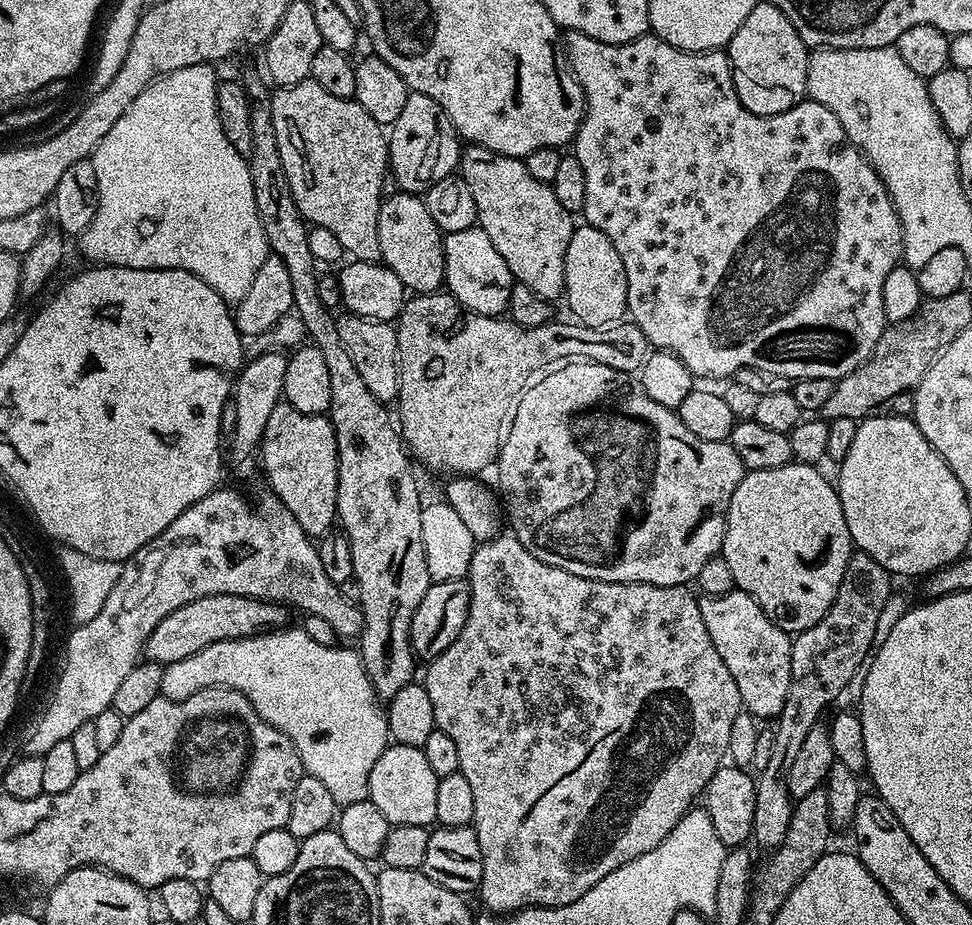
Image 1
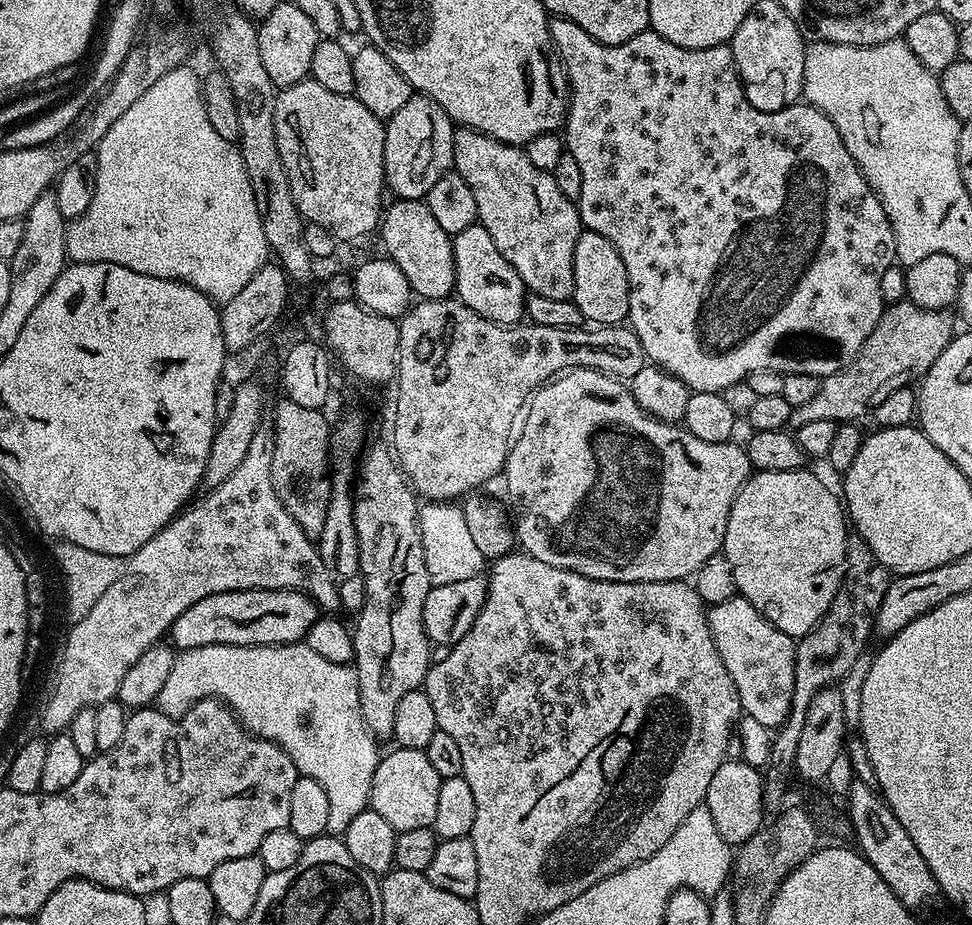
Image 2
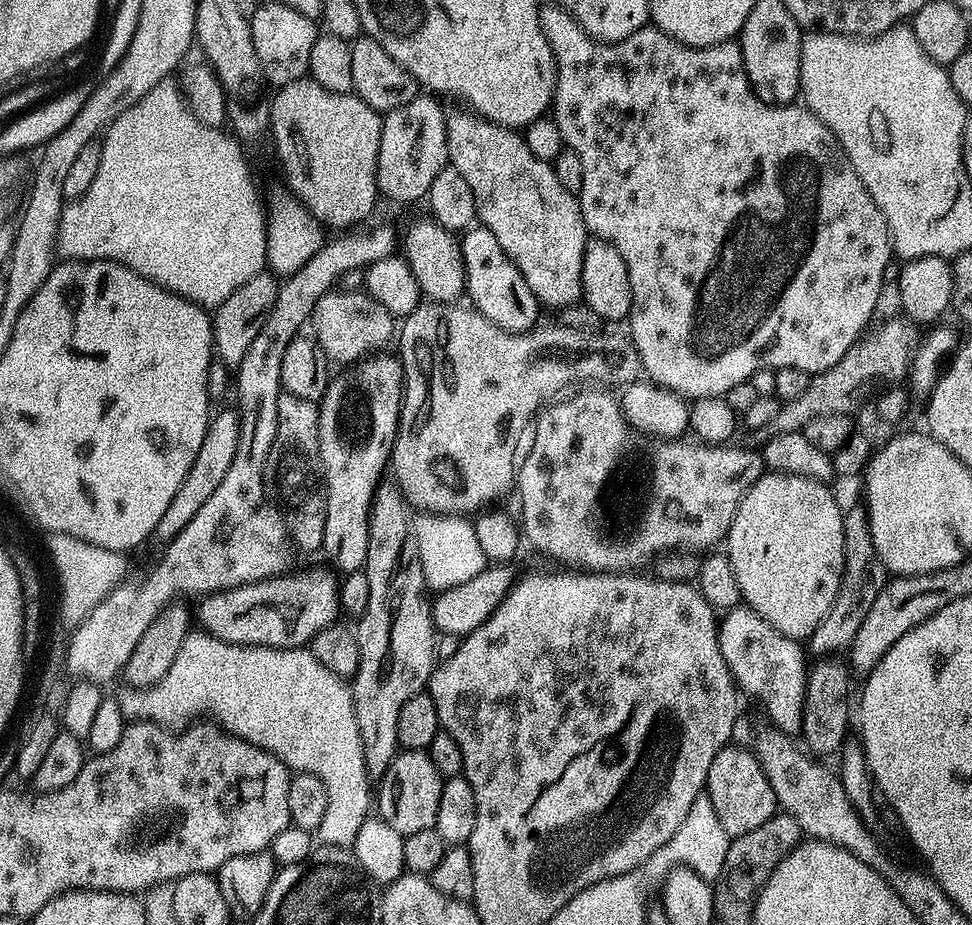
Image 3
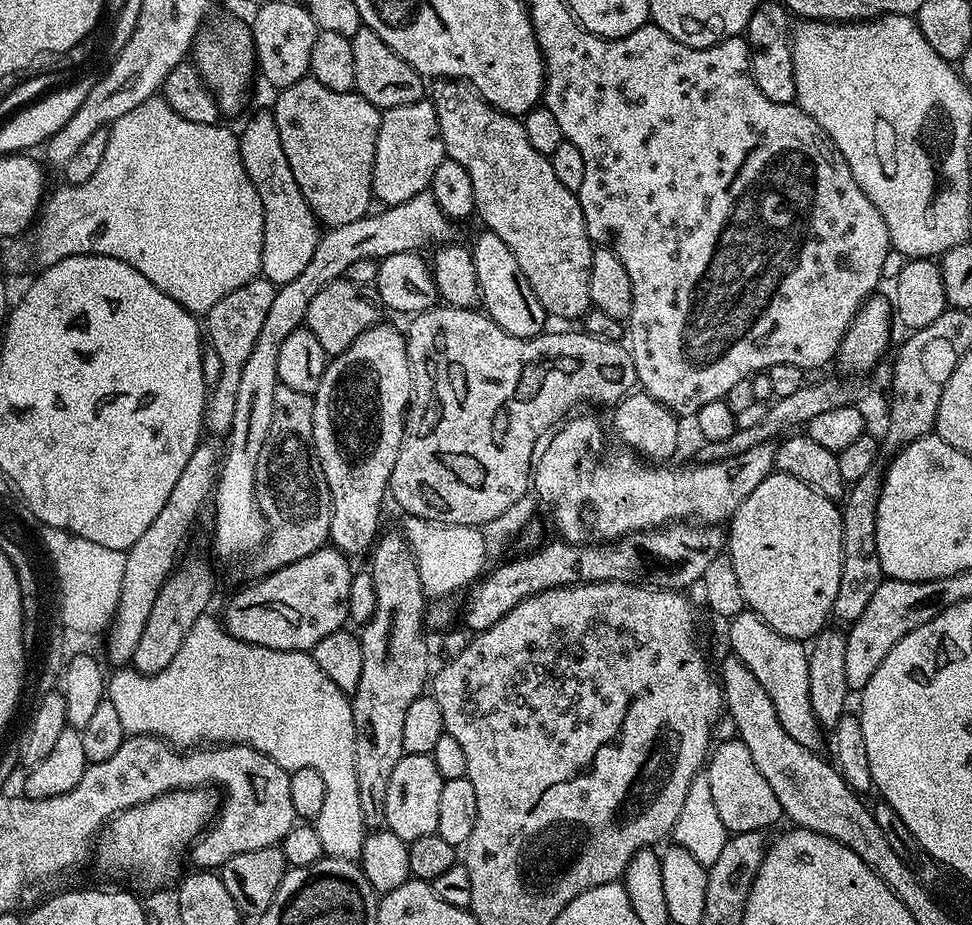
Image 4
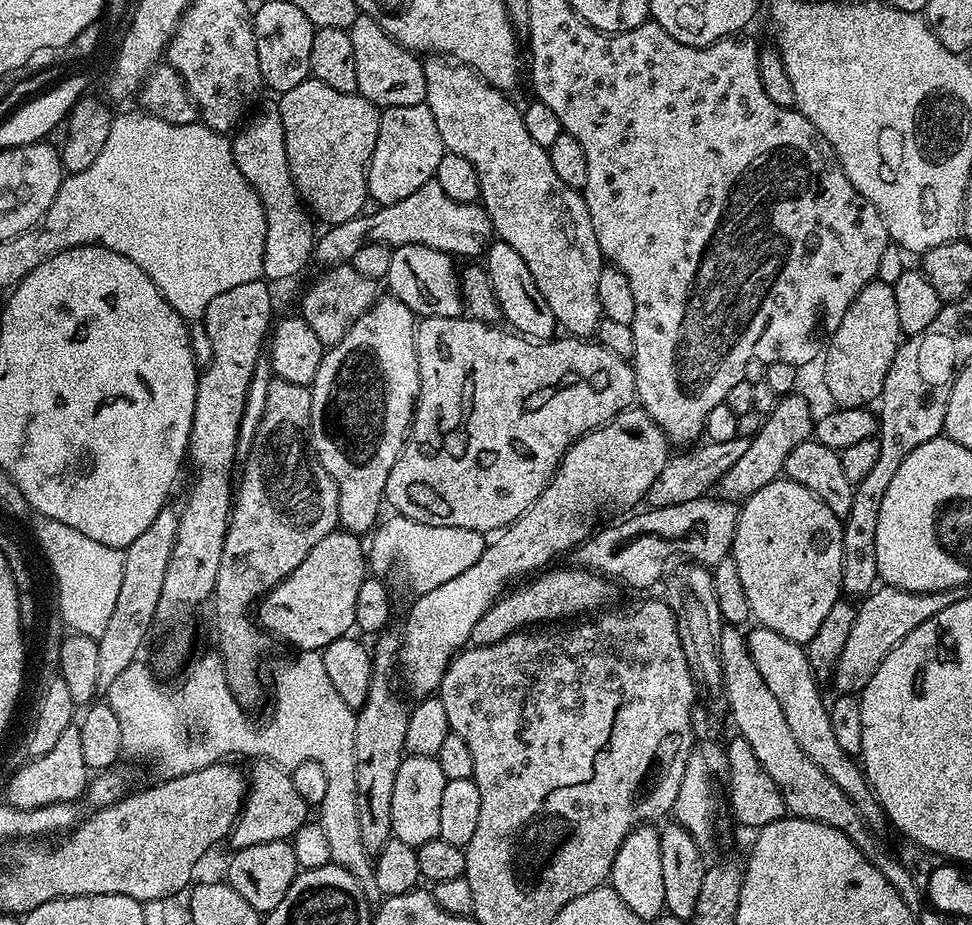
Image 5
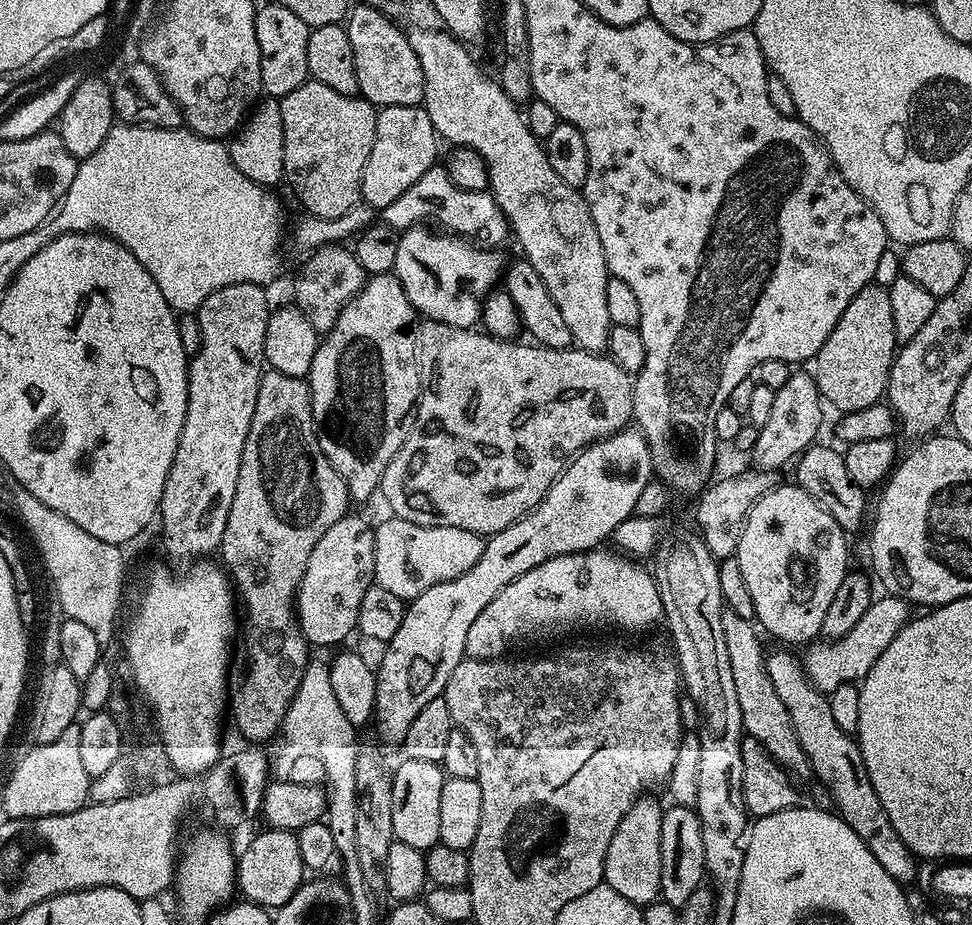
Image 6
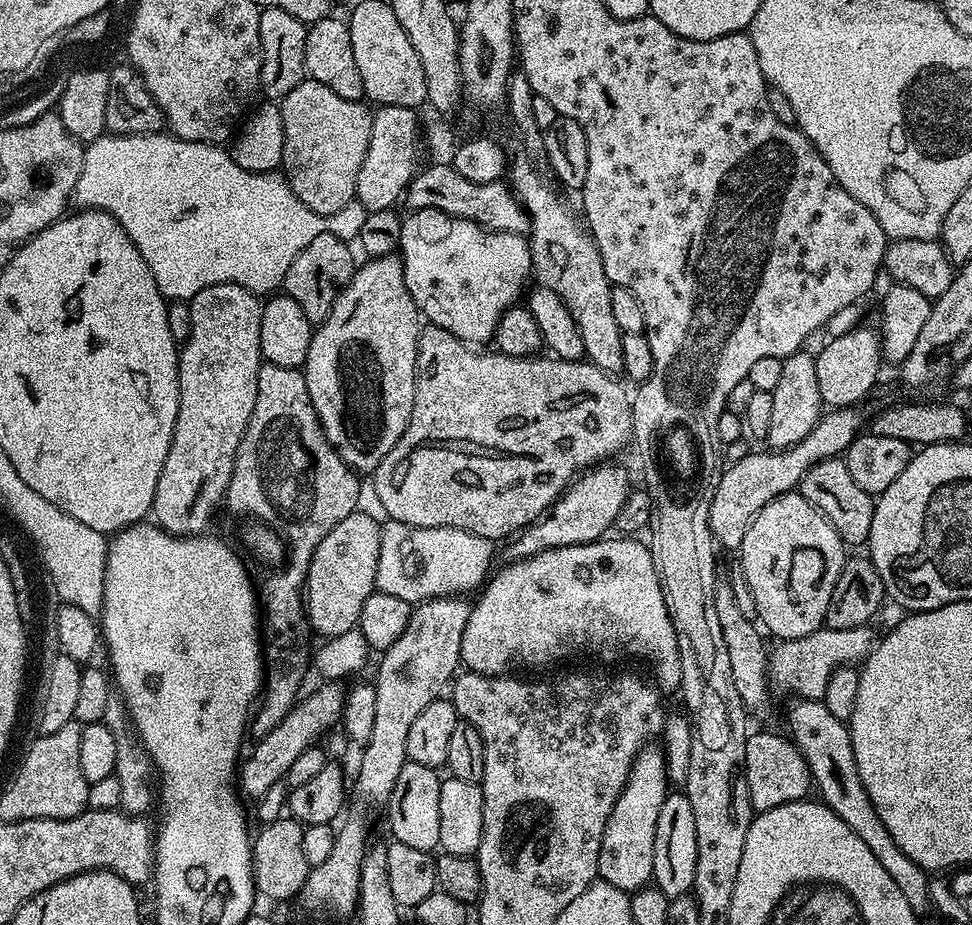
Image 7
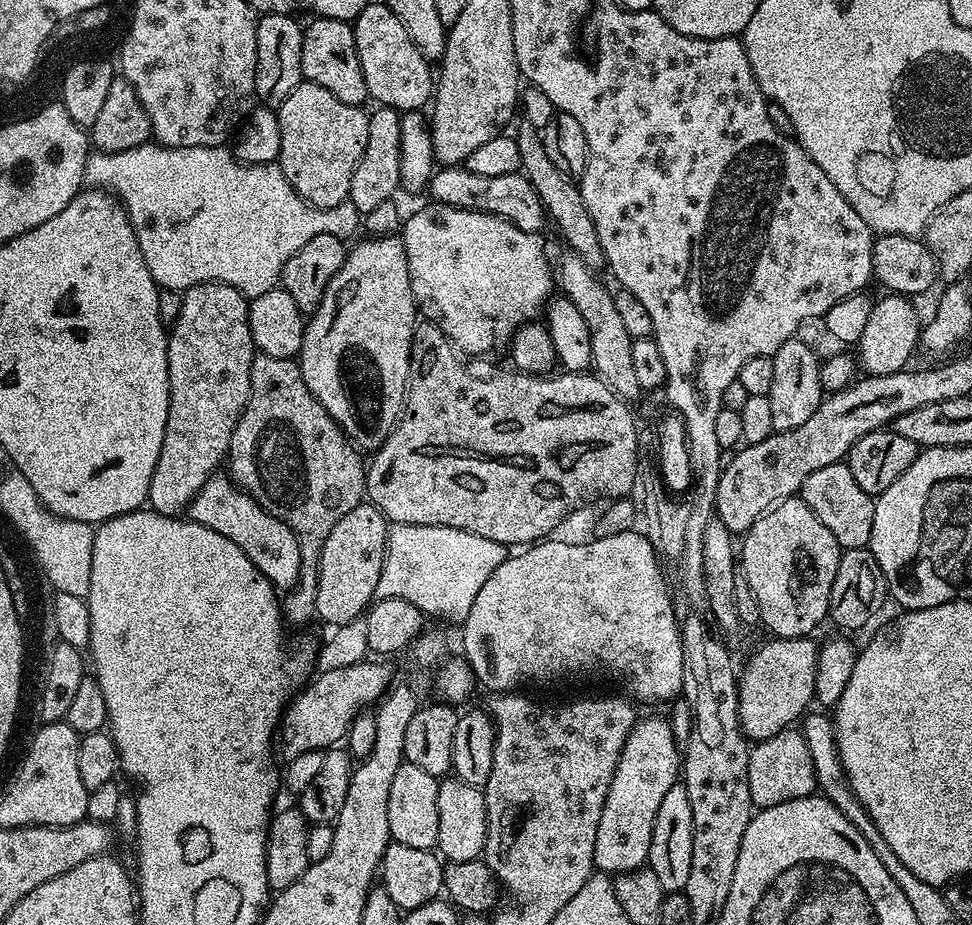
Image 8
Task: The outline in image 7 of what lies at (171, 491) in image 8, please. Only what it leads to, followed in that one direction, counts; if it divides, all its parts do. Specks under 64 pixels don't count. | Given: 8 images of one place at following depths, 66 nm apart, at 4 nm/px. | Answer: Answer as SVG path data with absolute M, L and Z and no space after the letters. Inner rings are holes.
M206 286L190 302L190 338L179 349L178 418L151 510L155 523L174 536L207 533L216 507L225 503L238 446L258 398L261 330L262 300L249 288Z

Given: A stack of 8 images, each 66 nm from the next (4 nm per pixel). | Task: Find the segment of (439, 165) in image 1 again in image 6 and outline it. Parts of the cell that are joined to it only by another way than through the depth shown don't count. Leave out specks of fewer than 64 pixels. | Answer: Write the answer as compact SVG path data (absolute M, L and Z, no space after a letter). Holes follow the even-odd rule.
M418 104L414 106L390 106L380 108L376 113L376 129L374 130L374 150L370 150L370 158L366 158L366 170L362 174L360 195L363 203L373 210L383 210L399 198L405 190L410 190L426 170L430 170L437 163L436 144L438 137L434 126L430 122L430 114Z

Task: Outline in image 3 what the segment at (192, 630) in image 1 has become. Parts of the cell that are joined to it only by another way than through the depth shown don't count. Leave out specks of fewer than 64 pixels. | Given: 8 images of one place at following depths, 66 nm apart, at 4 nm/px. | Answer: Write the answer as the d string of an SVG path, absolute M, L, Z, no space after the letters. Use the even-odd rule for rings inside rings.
M312 568L309 572L293 571L253 584L227 588L225 592L213 592L199 601L199 627L228 644L256 644L260 648L303 648L311 645L314 634L337 623L341 615L337 573L324 568Z

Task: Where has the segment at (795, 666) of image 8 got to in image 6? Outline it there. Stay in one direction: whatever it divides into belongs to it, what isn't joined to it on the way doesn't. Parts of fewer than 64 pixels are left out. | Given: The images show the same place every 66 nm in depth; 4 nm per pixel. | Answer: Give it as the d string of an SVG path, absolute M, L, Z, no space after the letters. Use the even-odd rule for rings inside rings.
M887 594L873 599L872 605L862 614L862 618L850 630L850 634L838 637L831 642L812 642L803 649L802 663L804 673L808 675L812 685L820 692L831 694L843 684L856 684L863 680L866 674L882 658L882 650L894 642L894 638L901 632L910 619L910 605L907 600L901 600L899 596Z

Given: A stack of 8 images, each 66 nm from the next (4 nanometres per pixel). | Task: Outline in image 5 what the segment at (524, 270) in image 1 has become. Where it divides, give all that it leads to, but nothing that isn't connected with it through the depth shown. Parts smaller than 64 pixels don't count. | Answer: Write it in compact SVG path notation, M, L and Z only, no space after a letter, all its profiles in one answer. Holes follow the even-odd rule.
M439 54L429 55L423 66L426 74L424 103L430 114L434 114L434 123L438 126L438 134L442 134L445 149L462 154L462 158L474 166L480 187L479 203L490 214L493 233L514 246L522 262L530 266L530 274L534 274L542 298L546 298L550 310L554 310L557 325L563 331L565 328L568 331L565 333L572 338L595 337L604 315L598 302L598 274L606 267L606 261L600 252L598 238L594 238L594 226L583 195L558 178L548 150L530 138L523 111L515 108L505 93L476 75L473 68Z

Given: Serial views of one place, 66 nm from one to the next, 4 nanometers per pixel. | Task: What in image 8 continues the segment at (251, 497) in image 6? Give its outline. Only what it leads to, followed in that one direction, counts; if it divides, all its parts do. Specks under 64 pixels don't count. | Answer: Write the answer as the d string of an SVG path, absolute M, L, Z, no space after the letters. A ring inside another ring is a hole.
M257 354L252 359L252 365L250 366L250 398L242 410L239 422L236 424L232 441L228 447L226 464L227 467L232 467L230 476L231 479L236 481L236 485L243 488L244 491L249 492L270 515L276 516L278 519L290 525L300 543L300 553L302 554L300 581L296 584L295 588L291 589L283 597L282 611L285 621L292 623L293 620L296 624L304 624L308 619L313 619L316 616L316 575L320 569L322 546L326 542L326 538L330 538L330 530L334 530L334 526L338 526L338 522L342 522L342 518L346 518L346 514L350 514L350 510L354 510L354 506L358 506L366 496L366 464L365 461L362 462L360 459L362 459L362 456L356 445L345 436L342 429L334 422L334 418L318 402L318 398L314 398L314 394L310 394L310 390L302 378L302 370L300 369L299 363L295 359L270 358L263 354Z

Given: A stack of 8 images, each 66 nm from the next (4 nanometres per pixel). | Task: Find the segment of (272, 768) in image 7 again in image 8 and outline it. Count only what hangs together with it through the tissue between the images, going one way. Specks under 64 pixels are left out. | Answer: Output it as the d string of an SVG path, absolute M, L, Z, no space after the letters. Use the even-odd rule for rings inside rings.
M367 658L360 663L352 664L352 666L344 666L344 668L336 668L330 671L321 671L289 703L283 717L282 723L278 729L278 752L284 755L285 761L298 758L298 754L306 754L307 752L319 752L327 750L331 747L339 745L348 734L351 724L355 717L357 717L365 708L371 707L370 704L375 705L382 700L389 688L393 685L392 670L382 660L374 658Z

